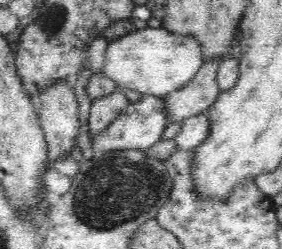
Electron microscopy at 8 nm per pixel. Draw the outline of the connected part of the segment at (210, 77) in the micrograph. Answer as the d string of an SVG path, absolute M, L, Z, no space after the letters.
M229 54L204 60L197 74L181 90L164 96L169 123L183 122L191 116L200 116L216 102L220 93L217 71L226 58L229 58Z

